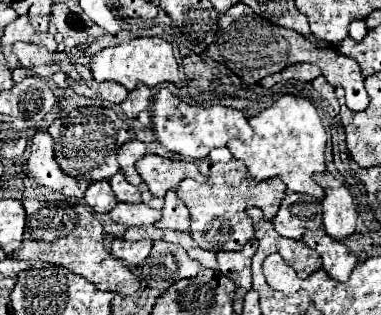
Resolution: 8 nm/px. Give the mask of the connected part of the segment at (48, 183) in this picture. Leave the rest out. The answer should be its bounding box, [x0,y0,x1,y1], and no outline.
[28,133,90,197]

